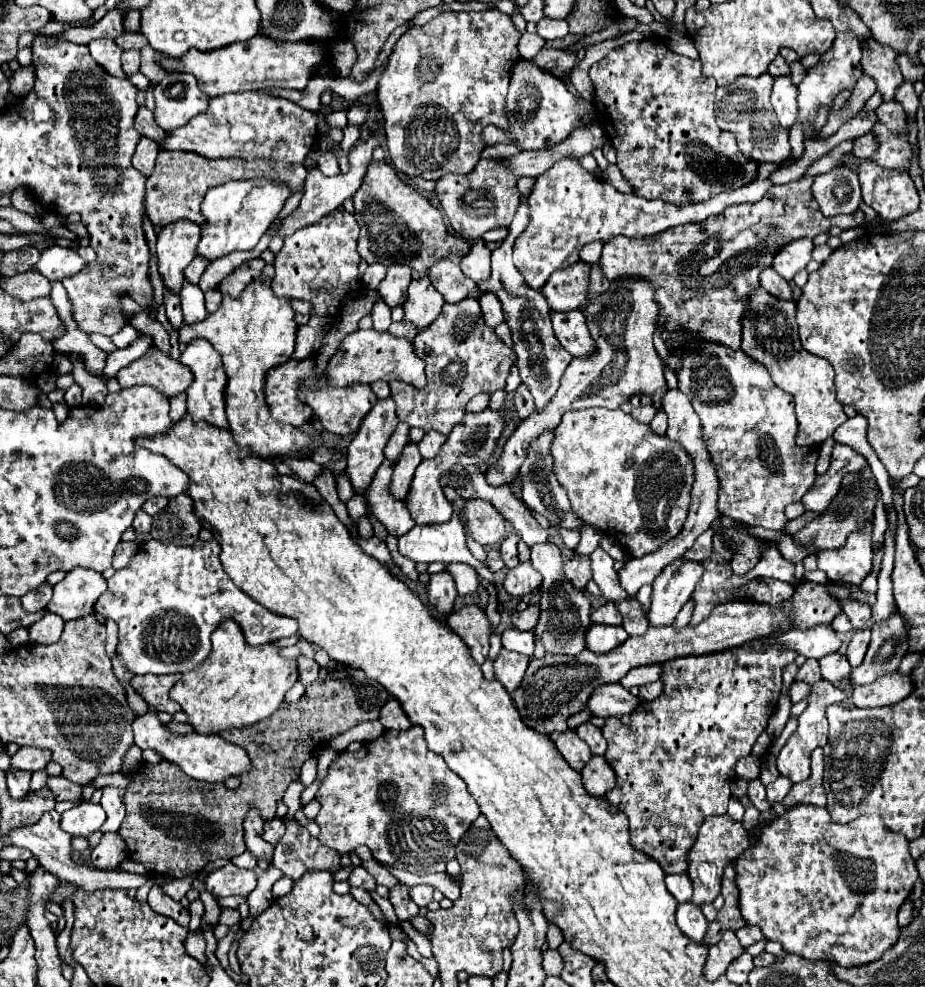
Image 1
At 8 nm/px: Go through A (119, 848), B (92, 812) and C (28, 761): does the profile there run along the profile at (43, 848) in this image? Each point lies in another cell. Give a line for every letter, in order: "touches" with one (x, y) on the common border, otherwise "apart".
A: touches (104, 869)
B: touches (62, 828)
C: apart

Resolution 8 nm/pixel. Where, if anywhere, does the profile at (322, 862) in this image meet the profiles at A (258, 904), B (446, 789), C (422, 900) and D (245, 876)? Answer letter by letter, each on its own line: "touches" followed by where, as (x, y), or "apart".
A: touches (277, 869)
B: touches (329, 846)
C: apart
D: apart

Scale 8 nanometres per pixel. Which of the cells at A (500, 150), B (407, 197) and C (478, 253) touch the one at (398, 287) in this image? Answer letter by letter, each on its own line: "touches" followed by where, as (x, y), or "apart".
A: apart
B: touches (409, 267)
C: apart

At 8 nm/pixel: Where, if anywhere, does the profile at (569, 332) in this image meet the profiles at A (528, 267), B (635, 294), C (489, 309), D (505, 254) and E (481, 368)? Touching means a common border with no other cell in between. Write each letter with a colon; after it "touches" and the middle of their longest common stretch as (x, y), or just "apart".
A: apart
B: touches (589, 334)
C: apart
D: touches (557, 338)
E: apart

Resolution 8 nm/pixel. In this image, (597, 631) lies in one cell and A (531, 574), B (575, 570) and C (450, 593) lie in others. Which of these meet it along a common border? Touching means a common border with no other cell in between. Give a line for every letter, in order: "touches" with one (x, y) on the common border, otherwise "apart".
A: apart
B: apart
C: apart

